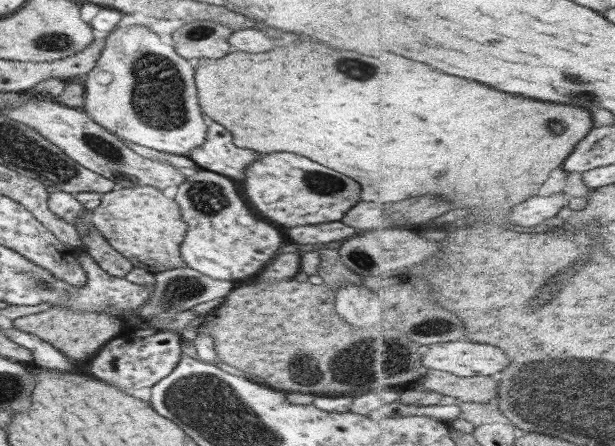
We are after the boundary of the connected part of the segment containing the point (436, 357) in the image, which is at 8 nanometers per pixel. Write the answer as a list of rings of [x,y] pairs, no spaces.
[[[469,339],[432,345],[430,346],[430,351],[423,354],[419,359],[420,363],[430,370],[451,372],[459,377],[493,376],[496,372],[501,373],[504,368],[508,368],[512,364],[512,360],[508,356],[504,356],[500,348],[486,346],[486,344],[476,343]]]

